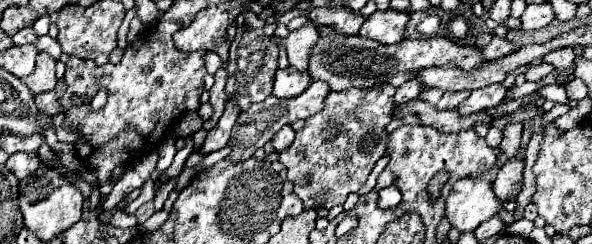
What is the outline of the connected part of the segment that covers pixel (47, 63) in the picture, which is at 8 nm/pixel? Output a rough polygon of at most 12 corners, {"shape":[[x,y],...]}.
{"shape":[[40,53],[36,69],[22,81],[32,95],[56,87],[56,61]]}

